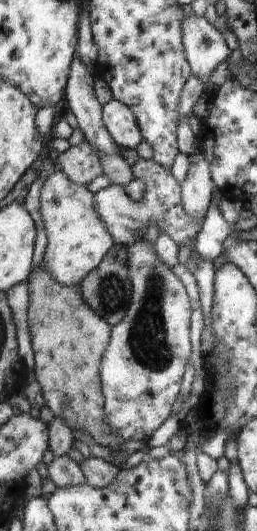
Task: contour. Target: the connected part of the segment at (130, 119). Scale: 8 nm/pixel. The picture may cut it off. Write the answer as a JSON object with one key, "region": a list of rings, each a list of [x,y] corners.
{"region":[[[112,98],[103,105],[103,120],[112,139],[122,148],[135,149],[143,139],[136,116],[124,103]]]}

